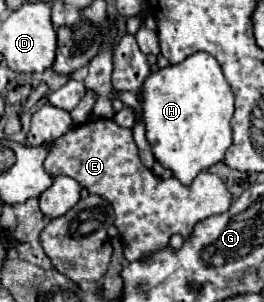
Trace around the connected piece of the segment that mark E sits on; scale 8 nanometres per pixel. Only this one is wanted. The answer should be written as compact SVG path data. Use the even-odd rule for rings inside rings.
M106 118L70 128L56 140L44 166L48 174L66 174L78 180L90 194L100 194L114 206L114 226L124 238L124 258L130 262L150 256L160 248L168 248L172 234L190 238L198 222L226 212L232 204L232 194L226 184L208 170L200 172L188 186L180 184L176 178L160 180L154 176L138 158L132 130L120 128L114 120Z

